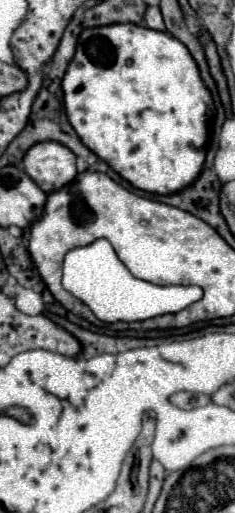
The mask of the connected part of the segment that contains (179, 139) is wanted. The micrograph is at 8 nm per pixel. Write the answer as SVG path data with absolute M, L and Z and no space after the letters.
M109 24L109 26L99 26L99 28L85 28L79 34L77 50L75 50L75 56L69 62L69 68L63 76L61 88L63 88L63 102L65 102L67 120L71 122L73 130L79 134L81 142L91 152L101 156L101 160L105 160L131 186L145 190L145 192L151 192L151 194L173 194L173 192L179 192L181 188L185 188L185 184L191 184L197 178L197 172L201 172L203 162L205 162L203 146L207 140L207 120L209 120L209 114L213 108L213 100L211 100L211 94L199 76L199 68L197 68L195 60L189 56L189 50L177 38L169 36L167 32L151 30L151 28L137 26L137 24Z

